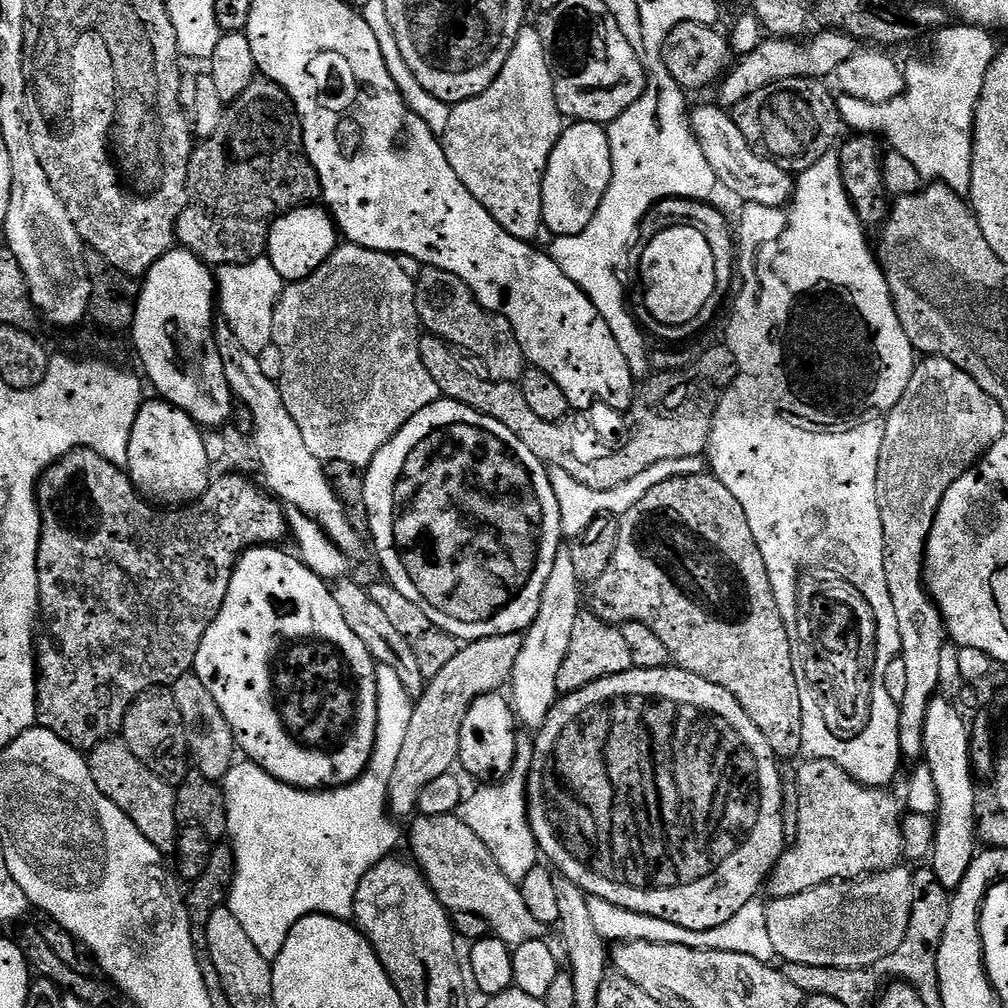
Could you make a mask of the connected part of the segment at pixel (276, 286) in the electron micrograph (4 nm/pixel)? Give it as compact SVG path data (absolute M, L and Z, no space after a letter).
M267 258L249 264L226 264L218 272L218 308L228 328L234 330L238 342L247 352L259 354L272 343L274 310L284 292L286 282Z

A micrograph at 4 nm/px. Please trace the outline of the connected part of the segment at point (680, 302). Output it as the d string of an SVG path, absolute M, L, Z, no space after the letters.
M674 226L670 230L662 230L662 234L647 241L643 247L644 253L640 256L640 276L644 279L642 304L658 322L668 327L682 326L697 318L715 290L714 254L710 250L710 242L690 226Z

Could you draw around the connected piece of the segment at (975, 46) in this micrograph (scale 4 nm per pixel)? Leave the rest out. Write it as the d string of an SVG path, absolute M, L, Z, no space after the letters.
M949 26L935 33L936 53L929 60L912 60L903 69L904 92L885 104L861 107L859 131L875 134L889 140L891 151L902 154L918 170L925 181L939 182L950 186L950 190L967 194L972 177L972 127L976 117L976 103L982 94L982 82L986 70L990 70L992 60L998 51L998 44L991 40L983 28L971 26Z

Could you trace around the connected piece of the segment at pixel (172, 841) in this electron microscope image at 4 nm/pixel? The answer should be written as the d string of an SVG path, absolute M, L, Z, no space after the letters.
M123 738L101 740L100 745L87 753L86 759L98 790L102 790L102 794L106 794L106 798L110 798L118 810L128 815L130 822L142 830L144 837L158 851L162 854L175 853L176 838L181 830L176 811L177 789L134 758L134 750L130 750Z

